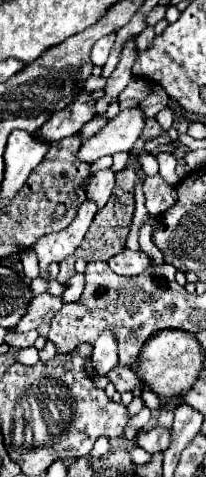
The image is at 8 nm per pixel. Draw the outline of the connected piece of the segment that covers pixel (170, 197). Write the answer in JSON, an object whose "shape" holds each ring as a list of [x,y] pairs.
{"shape":[[[147,176],[145,178],[145,206],[151,216],[161,216],[177,202],[175,186],[163,182],[161,176]]]}

